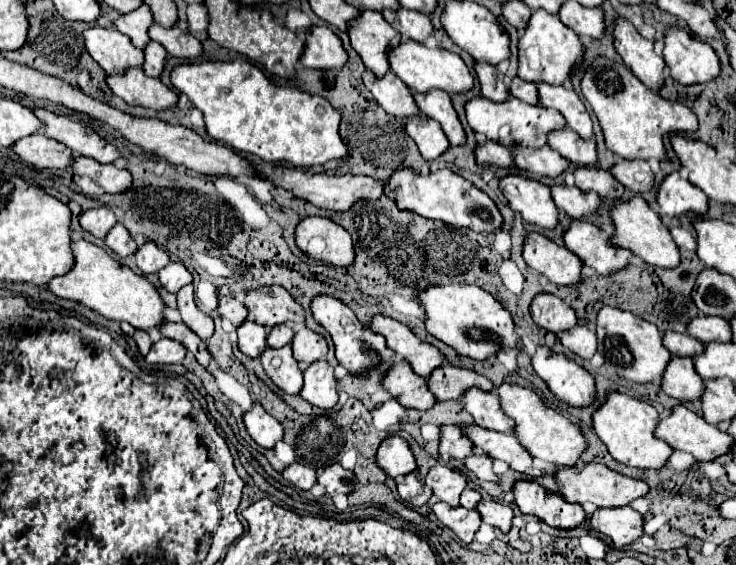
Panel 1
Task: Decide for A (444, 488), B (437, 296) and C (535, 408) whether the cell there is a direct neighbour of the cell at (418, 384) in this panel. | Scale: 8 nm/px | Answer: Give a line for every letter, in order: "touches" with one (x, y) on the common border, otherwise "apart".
A: apart
B: apart
C: apart

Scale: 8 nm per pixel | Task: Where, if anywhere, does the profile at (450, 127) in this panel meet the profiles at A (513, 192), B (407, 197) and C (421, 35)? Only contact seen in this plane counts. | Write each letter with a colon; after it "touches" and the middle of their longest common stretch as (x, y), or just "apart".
A: apart
B: apart
C: apart

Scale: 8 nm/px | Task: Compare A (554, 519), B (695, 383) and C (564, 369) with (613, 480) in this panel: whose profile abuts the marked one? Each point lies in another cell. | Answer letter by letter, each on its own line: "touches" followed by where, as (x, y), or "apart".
A: touches (568, 501)
B: apart
C: apart

